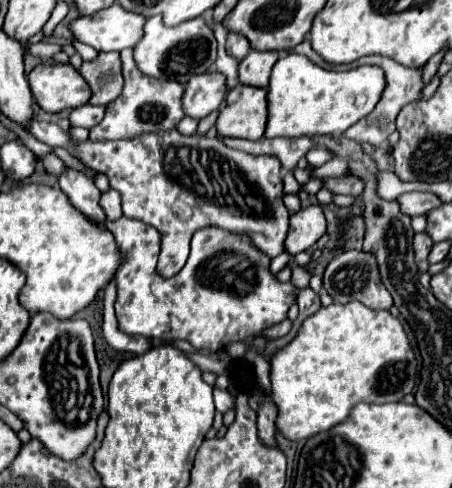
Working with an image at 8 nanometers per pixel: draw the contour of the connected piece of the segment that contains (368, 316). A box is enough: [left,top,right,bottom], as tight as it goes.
[270,302,416,440]

